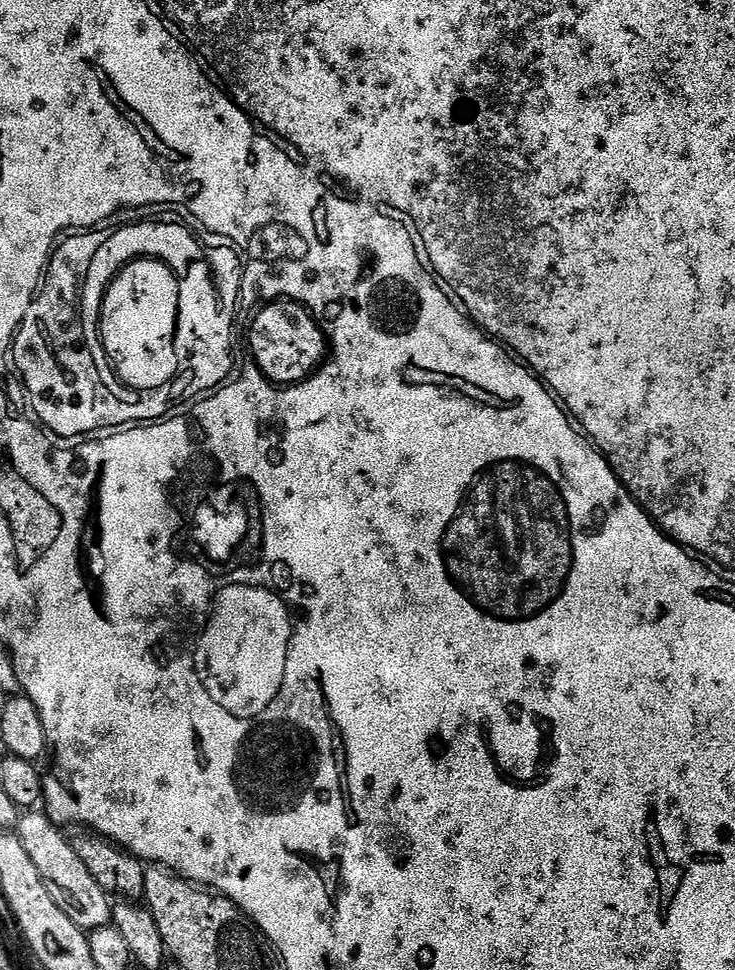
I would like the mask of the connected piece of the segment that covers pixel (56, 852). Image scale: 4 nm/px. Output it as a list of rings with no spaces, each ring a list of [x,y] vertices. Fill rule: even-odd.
[[[28,810],[21,815],[18,825],[18,835],[26,854],[34,861],[38,874],[42,874],[42,882],[46,882],[46,890],[50,890],[50,898],[58,902],[62,914],[70,918],[78,927],[91,930],[93,928],[107,928],[112,919],[113,901],[108,893],[94,882],[94,874],[86,870],[86,866],[74,854],[68,836],[63,832],[61,825],[54,823],[48,817],[47,811]]]

